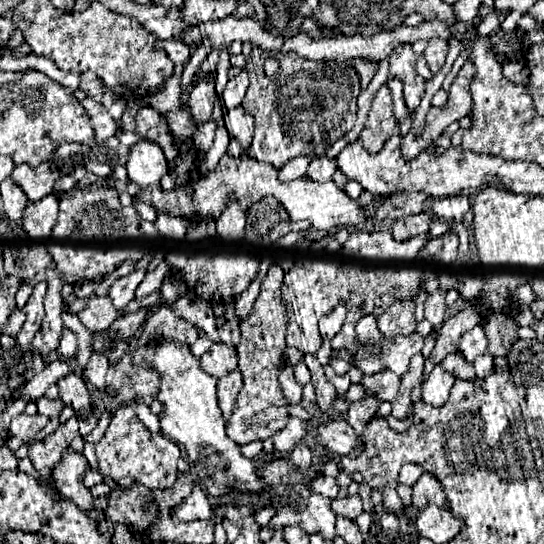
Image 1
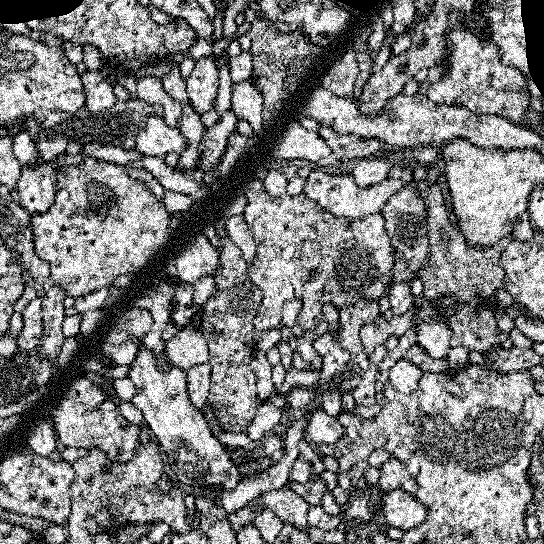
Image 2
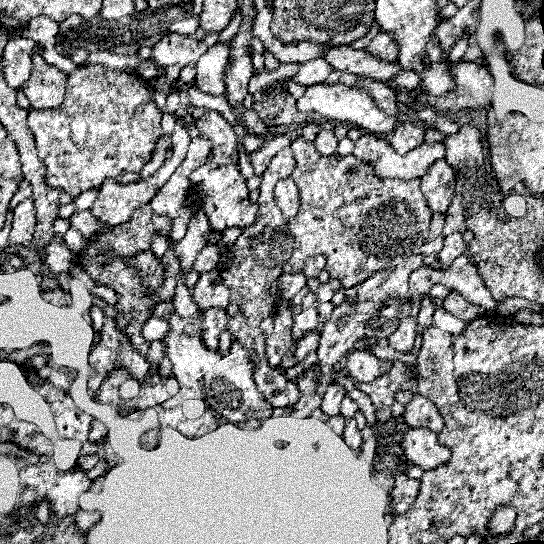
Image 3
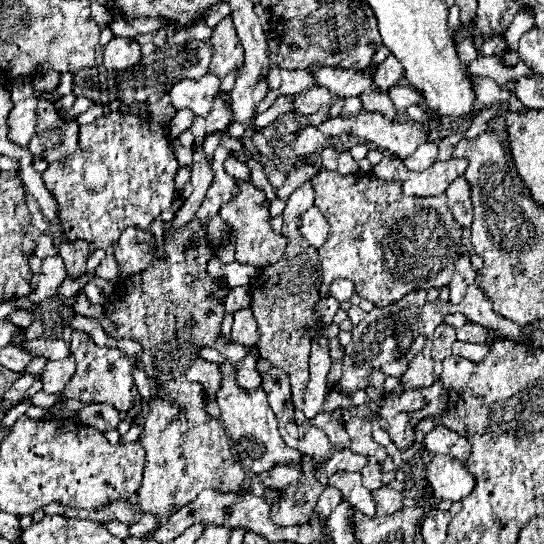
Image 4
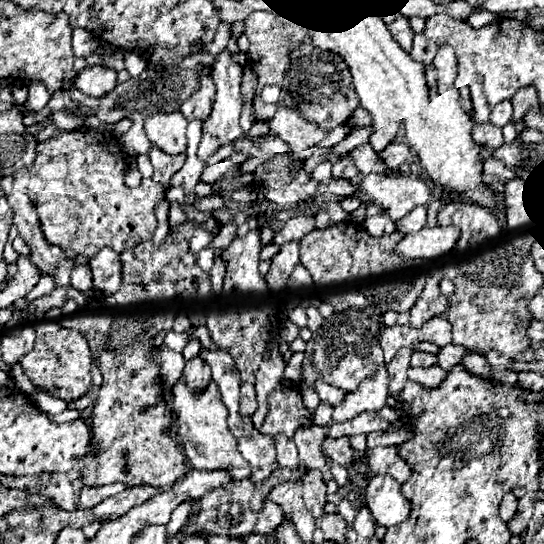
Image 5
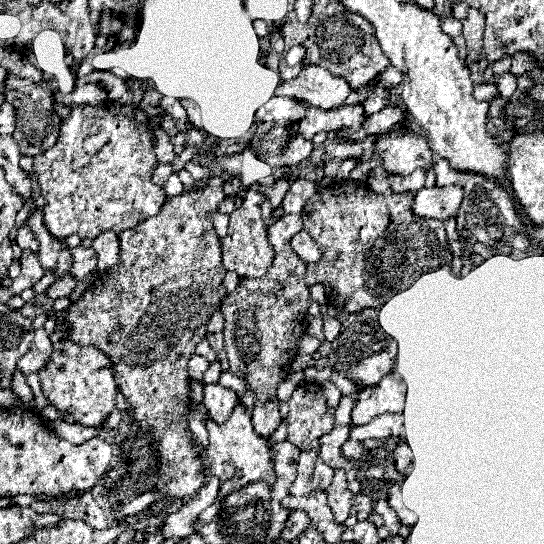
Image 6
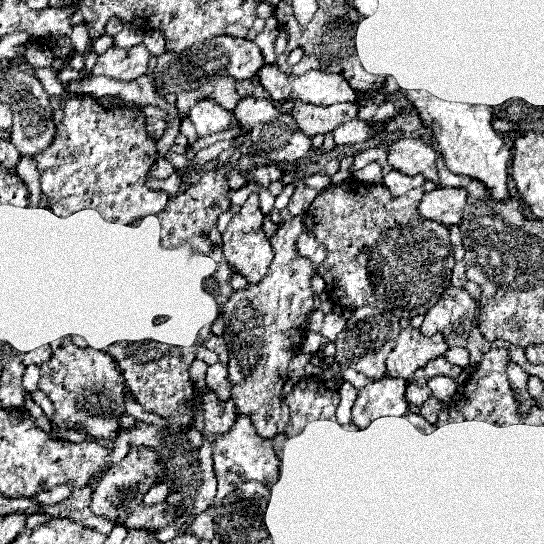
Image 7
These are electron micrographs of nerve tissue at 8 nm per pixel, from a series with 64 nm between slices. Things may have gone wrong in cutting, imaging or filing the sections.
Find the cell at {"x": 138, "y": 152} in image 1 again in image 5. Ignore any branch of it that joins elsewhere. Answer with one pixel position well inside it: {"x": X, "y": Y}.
{"x": 168, "y": 132}

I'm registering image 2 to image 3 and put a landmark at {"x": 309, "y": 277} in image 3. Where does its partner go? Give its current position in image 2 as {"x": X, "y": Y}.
{"x": 285, "y": 327}

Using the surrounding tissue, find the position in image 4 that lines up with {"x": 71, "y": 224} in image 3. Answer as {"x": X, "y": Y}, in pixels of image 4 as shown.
{"x": 98, "y": 274}

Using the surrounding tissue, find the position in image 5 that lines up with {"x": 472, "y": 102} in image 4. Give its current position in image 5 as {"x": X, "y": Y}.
{"x": 466, "y": 166}

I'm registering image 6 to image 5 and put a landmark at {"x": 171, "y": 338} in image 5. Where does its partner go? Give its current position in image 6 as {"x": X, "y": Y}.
{"x": 191, "y": 361}

